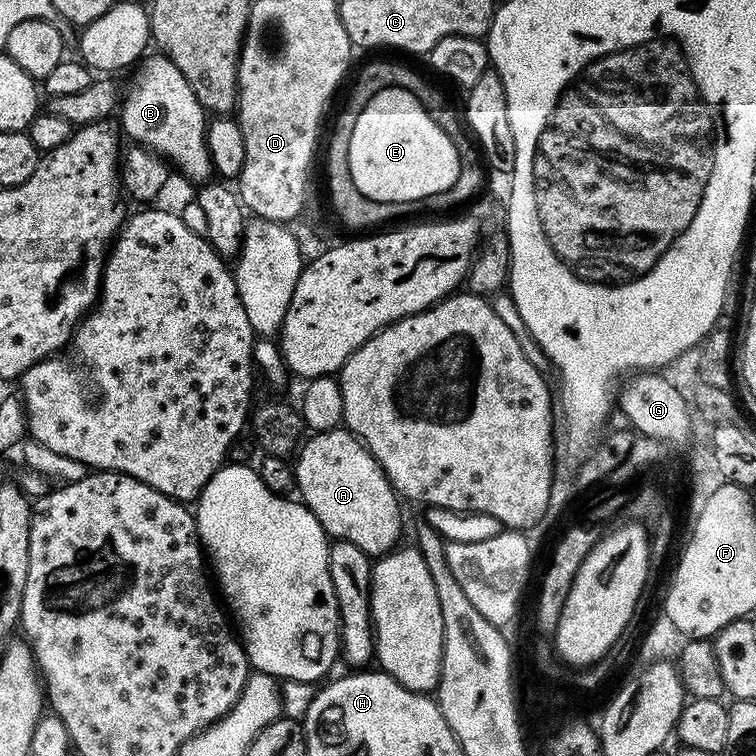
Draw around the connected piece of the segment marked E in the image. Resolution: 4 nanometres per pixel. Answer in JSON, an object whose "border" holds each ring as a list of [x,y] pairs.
{"border":[[[401,88],[382,90],[374,94],[366,110],[358,114],[358,122],[354,122],[354,134],[350,138],[350,174],[354,174],[354,186],[358,186],[366,198],[374,198],[378,202],[425,200],[427,196],[450,190],[459,173],[460,159],[454,150],[454,142],[450,142],[438,122],[426,114],[414,94]]]}

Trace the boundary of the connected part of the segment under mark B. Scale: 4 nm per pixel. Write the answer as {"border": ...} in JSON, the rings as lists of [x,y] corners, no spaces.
{"border":[[[155,55],[149,60],[141,59],[138,67],[131,73],[132,85],[125,96],[123,93],[122,103],[118,108],[119,127],[122,132],[124,127],[123,135],[128,135],[133,145],[156,153],[165,161],[171,162],[174,168],[176,163],[177,170],[186,179],[207,181],[214,169],[208,153],[205,110],[198,102],[194,90],[190,90],[190,82],[186,82],[182,70],[178,70],[178,66],[174,66],[174,62],[167,56]]]}

